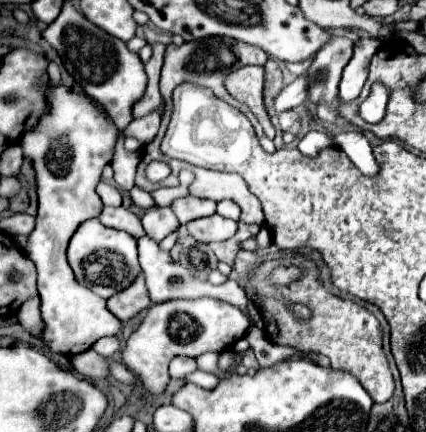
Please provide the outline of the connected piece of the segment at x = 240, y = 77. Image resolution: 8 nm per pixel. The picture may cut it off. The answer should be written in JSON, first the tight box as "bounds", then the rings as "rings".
{"bounds":[224,66,274,138],"rings":[[[244,66],[244,68],[232,70],[226,76],[224,86],[236,100],[244,102],[250,108],[250,112],[262,124],[264,134],[268,138],[274,138],[274,126],[270,124],[270,118],[268,118],[268,114],[264,110],[264,102],[262,102],[262,80],[264,80],[262,66]]]}

